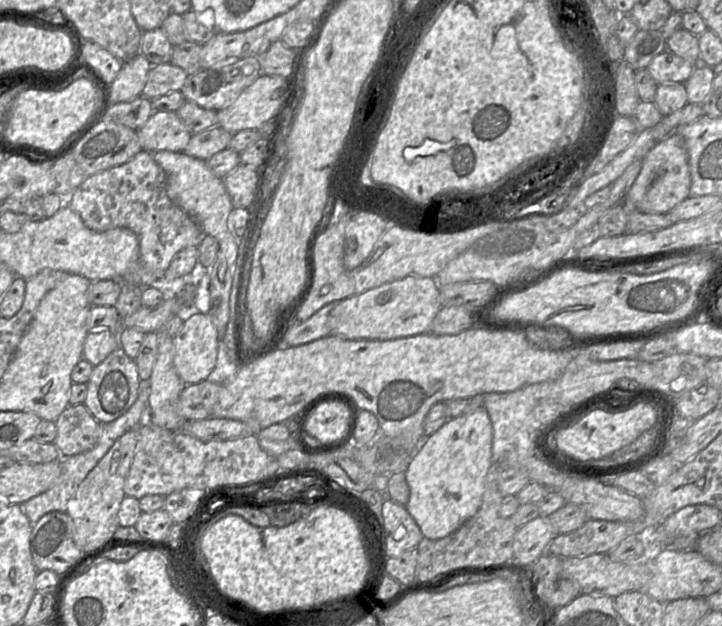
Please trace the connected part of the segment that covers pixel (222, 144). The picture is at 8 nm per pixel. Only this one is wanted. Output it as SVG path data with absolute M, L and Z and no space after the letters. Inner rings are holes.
M216 125L198 134L193 134L184 153L201 160L208 160L214 154L229 147L232 135Z

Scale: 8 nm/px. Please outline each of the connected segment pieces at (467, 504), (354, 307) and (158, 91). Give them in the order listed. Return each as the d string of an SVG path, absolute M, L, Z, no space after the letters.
M484 407L449 419L427 437L427 442L405 471L410 488L405 507L424 537L431 540L445 538L478 512L488 474L493 469L492 442L492 422Z
M408 275L338 301L328 316L330 335L349 340L390 340L427 333L441 309L440 286L433 277Z
M172 64L152 66L142 96L149 100L181 91L189 75L180 67Z

